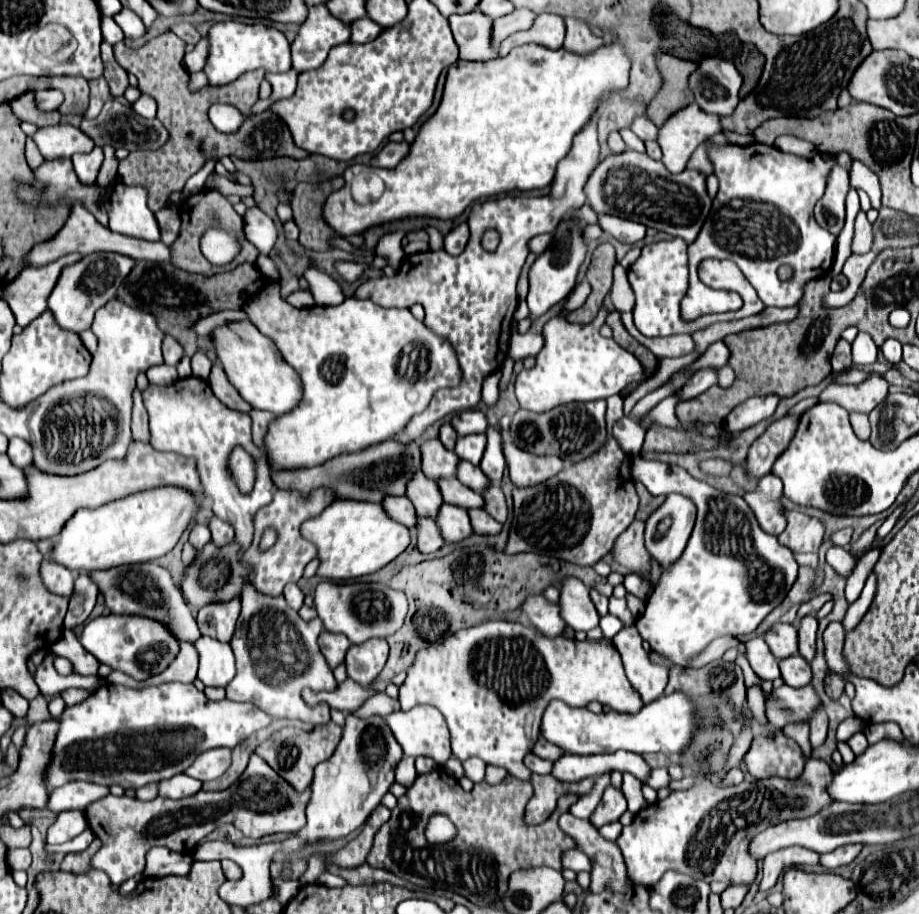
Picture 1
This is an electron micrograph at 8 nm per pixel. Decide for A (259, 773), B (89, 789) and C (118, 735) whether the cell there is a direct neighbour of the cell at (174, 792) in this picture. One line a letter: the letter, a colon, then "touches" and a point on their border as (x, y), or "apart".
A: touches (180, 798)
B: apart
C: touches (172, 777)

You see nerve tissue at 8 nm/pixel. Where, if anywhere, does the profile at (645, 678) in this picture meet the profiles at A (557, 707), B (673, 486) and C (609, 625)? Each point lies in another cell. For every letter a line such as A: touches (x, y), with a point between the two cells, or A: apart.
A: touches (654, 700)
B: touches (638, 631)
C: touches (617, 632)

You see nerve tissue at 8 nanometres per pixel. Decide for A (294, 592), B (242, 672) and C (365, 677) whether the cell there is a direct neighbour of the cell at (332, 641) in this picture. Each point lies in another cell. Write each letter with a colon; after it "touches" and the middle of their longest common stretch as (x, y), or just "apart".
A: apart
B: touches (321, 651)
C: touches (346, 652)

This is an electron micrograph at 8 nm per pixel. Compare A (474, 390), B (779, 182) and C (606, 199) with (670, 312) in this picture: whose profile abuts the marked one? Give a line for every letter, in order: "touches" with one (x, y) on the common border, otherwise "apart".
A: apart
B: touches (687, 291)
C: touches (681, 238)

